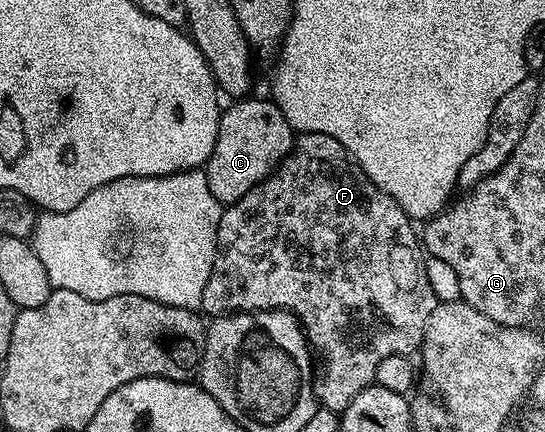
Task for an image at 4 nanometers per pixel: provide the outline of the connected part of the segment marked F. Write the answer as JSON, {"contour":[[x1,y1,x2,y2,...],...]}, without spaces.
{"contour":[[316,132,302,133,296,139,295,146,290,154,280,162,276,171,270,176,264,178,257,186,253,186,253,190,249,190,249,194,245,194,245,198,241,198,237,202,226,205,223,208,223,217,219,223,217,230,217,246,215,247,215,265,209,274,209,282,205,282,205,294,201,294,201,309,204,313,208,312,208,317,214,318,217,316,226,316,228,312,268,312,274,308,281,308,284,312,291,312,299,319,303,325,303,330,307,334,307,342,311,345,314,355,323,363,323,372,327,375,327,380,316,379,314,381,315,394,318,403,329,409,331,412,342,413,344,408,349,406,349,402,353,402,353,398,357,398,357,394,361,394,361,390,371,387,375,383,375,375,377,374,377,366,384,358,389,358,389,354,401,354,402,356,411,356,420,351,423,335,425,334,425,326,429,322,429,314,433,314,436,306,435,295,433,294,433,286,429,286,429,274,427,273,427,260,425,259,425,249,421,243,420,237,417,235,416,225,413,223,410,216,405,214,405,210,397,203,396,200,389,194,385,194,385,190,380,188,366,176,363,172,363,167,357,163,353,157,345,150,345,146,341,146,341,142,337,142,337,138,329,138,329,134,317,134]]}

